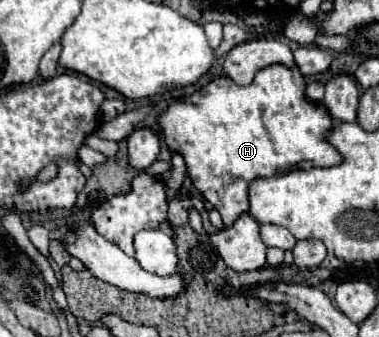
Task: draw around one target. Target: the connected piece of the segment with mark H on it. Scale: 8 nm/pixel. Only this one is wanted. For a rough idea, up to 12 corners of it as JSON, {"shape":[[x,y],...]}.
{"shape":[[297,67],[157,117],[225,227],[255,177],[341,163]]}

